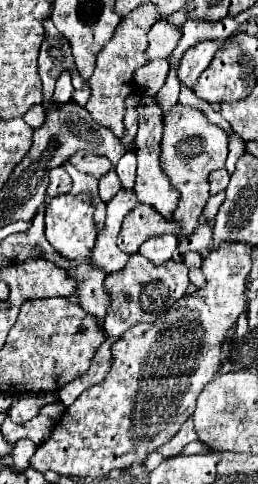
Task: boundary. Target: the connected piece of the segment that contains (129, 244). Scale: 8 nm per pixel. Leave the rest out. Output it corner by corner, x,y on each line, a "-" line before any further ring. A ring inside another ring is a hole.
138,203
126,217
118,235
118,247
126,253
138,251
144,239
164,233
176,233
178,225
168,223
154,207

